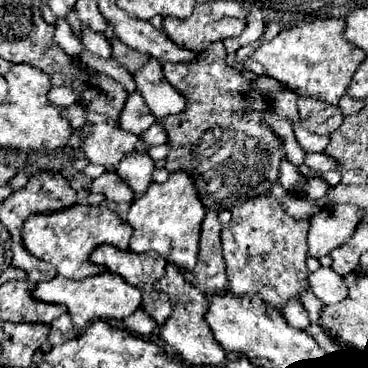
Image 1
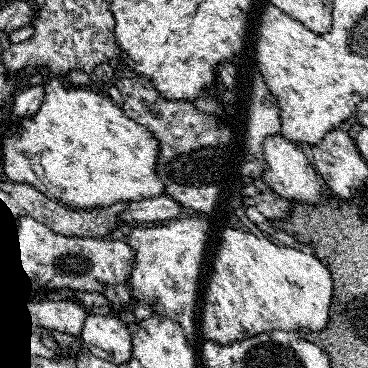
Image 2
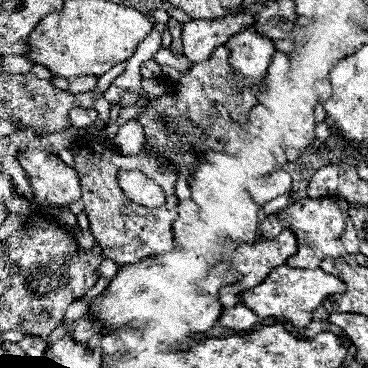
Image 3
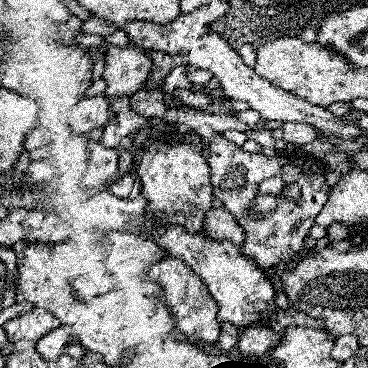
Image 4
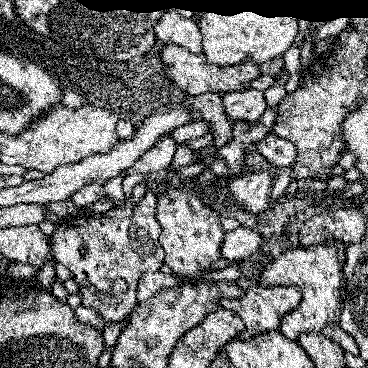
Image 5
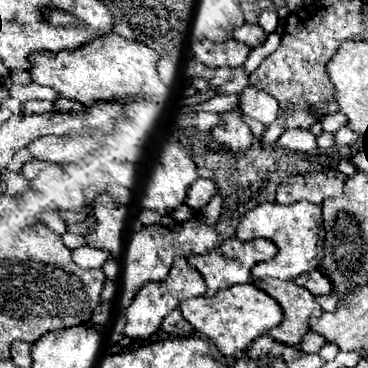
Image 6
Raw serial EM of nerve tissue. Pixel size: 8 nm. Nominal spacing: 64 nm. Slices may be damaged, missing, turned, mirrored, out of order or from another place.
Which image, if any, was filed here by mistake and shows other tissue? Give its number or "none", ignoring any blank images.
2

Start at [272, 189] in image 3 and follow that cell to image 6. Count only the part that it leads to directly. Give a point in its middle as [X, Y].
[200, 192]

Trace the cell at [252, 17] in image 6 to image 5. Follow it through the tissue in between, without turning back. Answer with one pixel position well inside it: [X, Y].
[272, 68]

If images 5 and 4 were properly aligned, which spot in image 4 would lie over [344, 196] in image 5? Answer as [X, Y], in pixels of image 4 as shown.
[21, 188]

